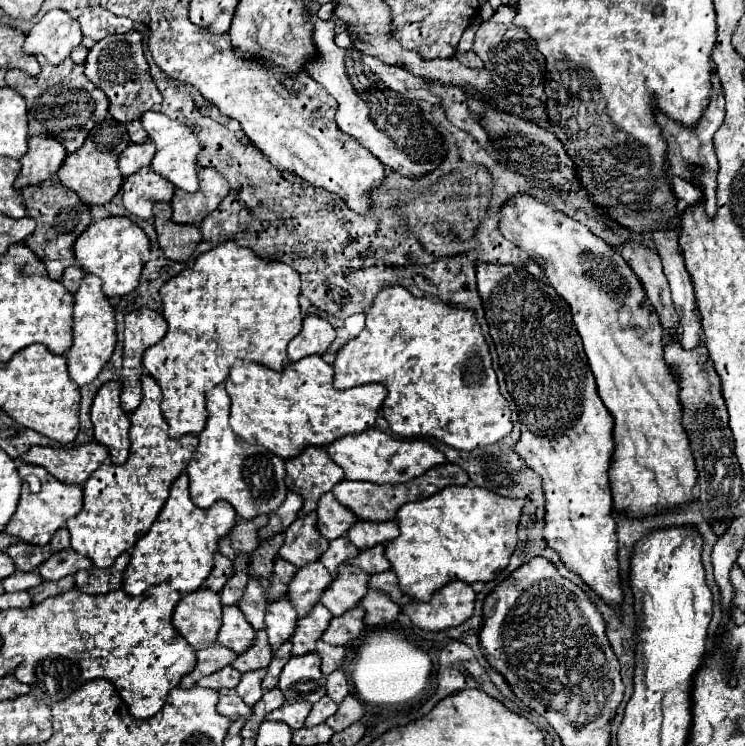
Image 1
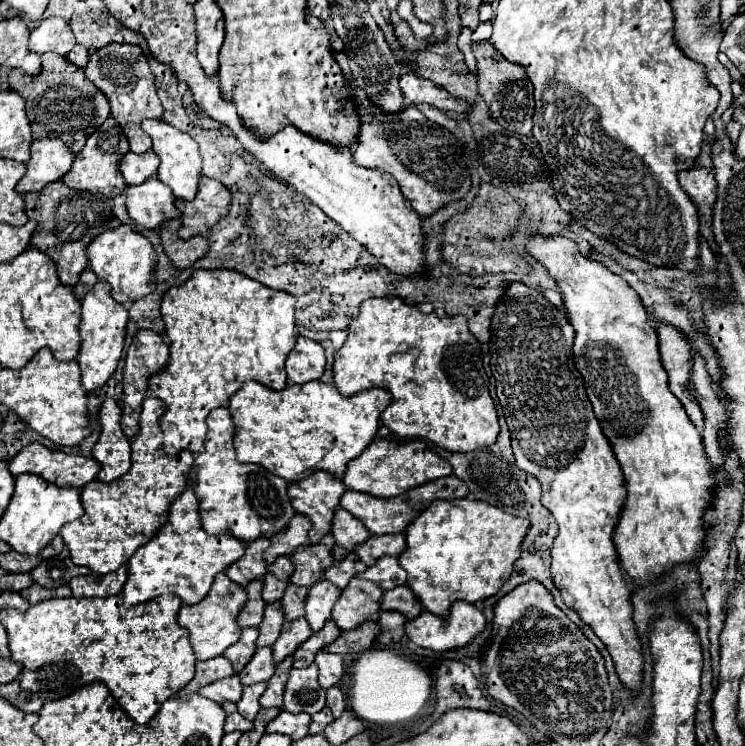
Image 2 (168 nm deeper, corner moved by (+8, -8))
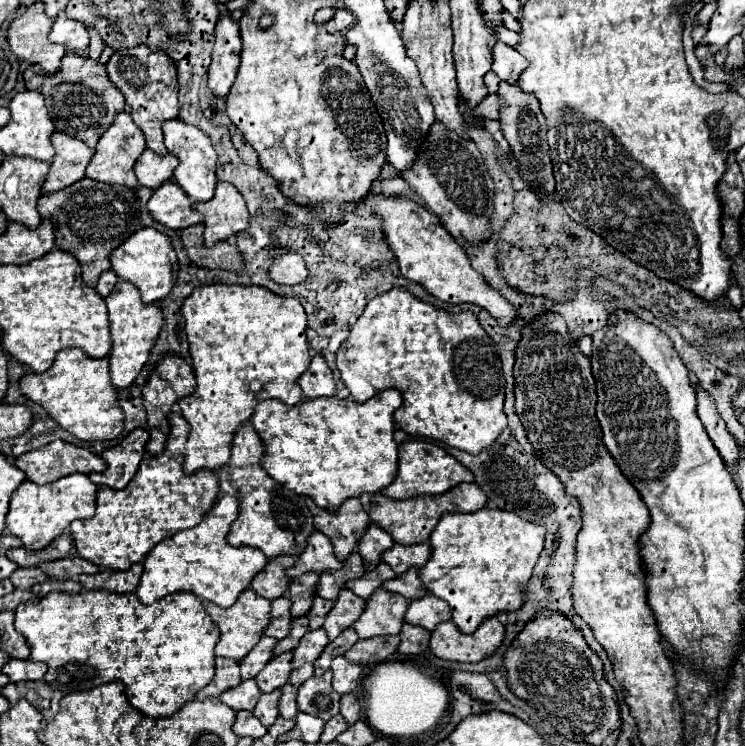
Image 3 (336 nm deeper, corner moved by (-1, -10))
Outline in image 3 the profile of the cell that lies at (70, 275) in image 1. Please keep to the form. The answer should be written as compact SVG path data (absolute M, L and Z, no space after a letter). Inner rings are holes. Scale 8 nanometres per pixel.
M112 270L104 272L104 274L100 276L98 284L96 284L96 290L98 290L98 294L100 294L102 298L106 298L106 296L112 292L112 288L116 286L116 282L118 282L118 276L116 276Z

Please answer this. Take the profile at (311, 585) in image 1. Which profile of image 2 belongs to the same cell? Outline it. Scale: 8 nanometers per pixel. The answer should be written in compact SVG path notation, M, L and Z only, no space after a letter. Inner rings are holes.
M325 578L309 588L309 594L305 598L305 618L313 632L321 630L323 624L331 618L331 606L337 602L339 594L341 590Z

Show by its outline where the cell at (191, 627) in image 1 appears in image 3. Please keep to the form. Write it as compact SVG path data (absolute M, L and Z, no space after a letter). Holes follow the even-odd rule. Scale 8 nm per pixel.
M250 588L242 592L242 596L236 600L234 606L230 608L220 608L216 604L204 602L204 610L210 614L210 618L218 624L220 628L220 642L216 644L216 656L232 658L232 660L242 660L262 638L264 628L270 624L270 602L262 596L256 596Z

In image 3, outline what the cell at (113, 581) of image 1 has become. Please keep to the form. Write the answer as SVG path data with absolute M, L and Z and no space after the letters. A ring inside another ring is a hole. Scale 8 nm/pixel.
M132 564L132 568L128 570L110 570L104 568L96 574L84 574L80 576L80 584L86 590L108 590L108 592L116 592L116 594L124 594L124 592L134 592L140 576L142 576L142 564Z

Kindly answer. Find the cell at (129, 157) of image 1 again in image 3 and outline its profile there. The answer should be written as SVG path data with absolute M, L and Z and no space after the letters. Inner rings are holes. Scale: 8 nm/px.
M146 150L138 158L138 162L134 166L134 172L136 172L138 182L142 186L148 186L148 188L156 190L156 188L160 188L160 184L164 184L172 178L172 172L176 170L176 164L178 164L178 160L172 154L160 156L152 150Z

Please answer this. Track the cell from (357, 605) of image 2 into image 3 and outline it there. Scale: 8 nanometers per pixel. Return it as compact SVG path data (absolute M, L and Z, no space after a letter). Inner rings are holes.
M378 588L366 602L364 614L356 620L354 630L362 640L398 634L404 624L404 612L408 610L408 600L400 594L386 592Z

